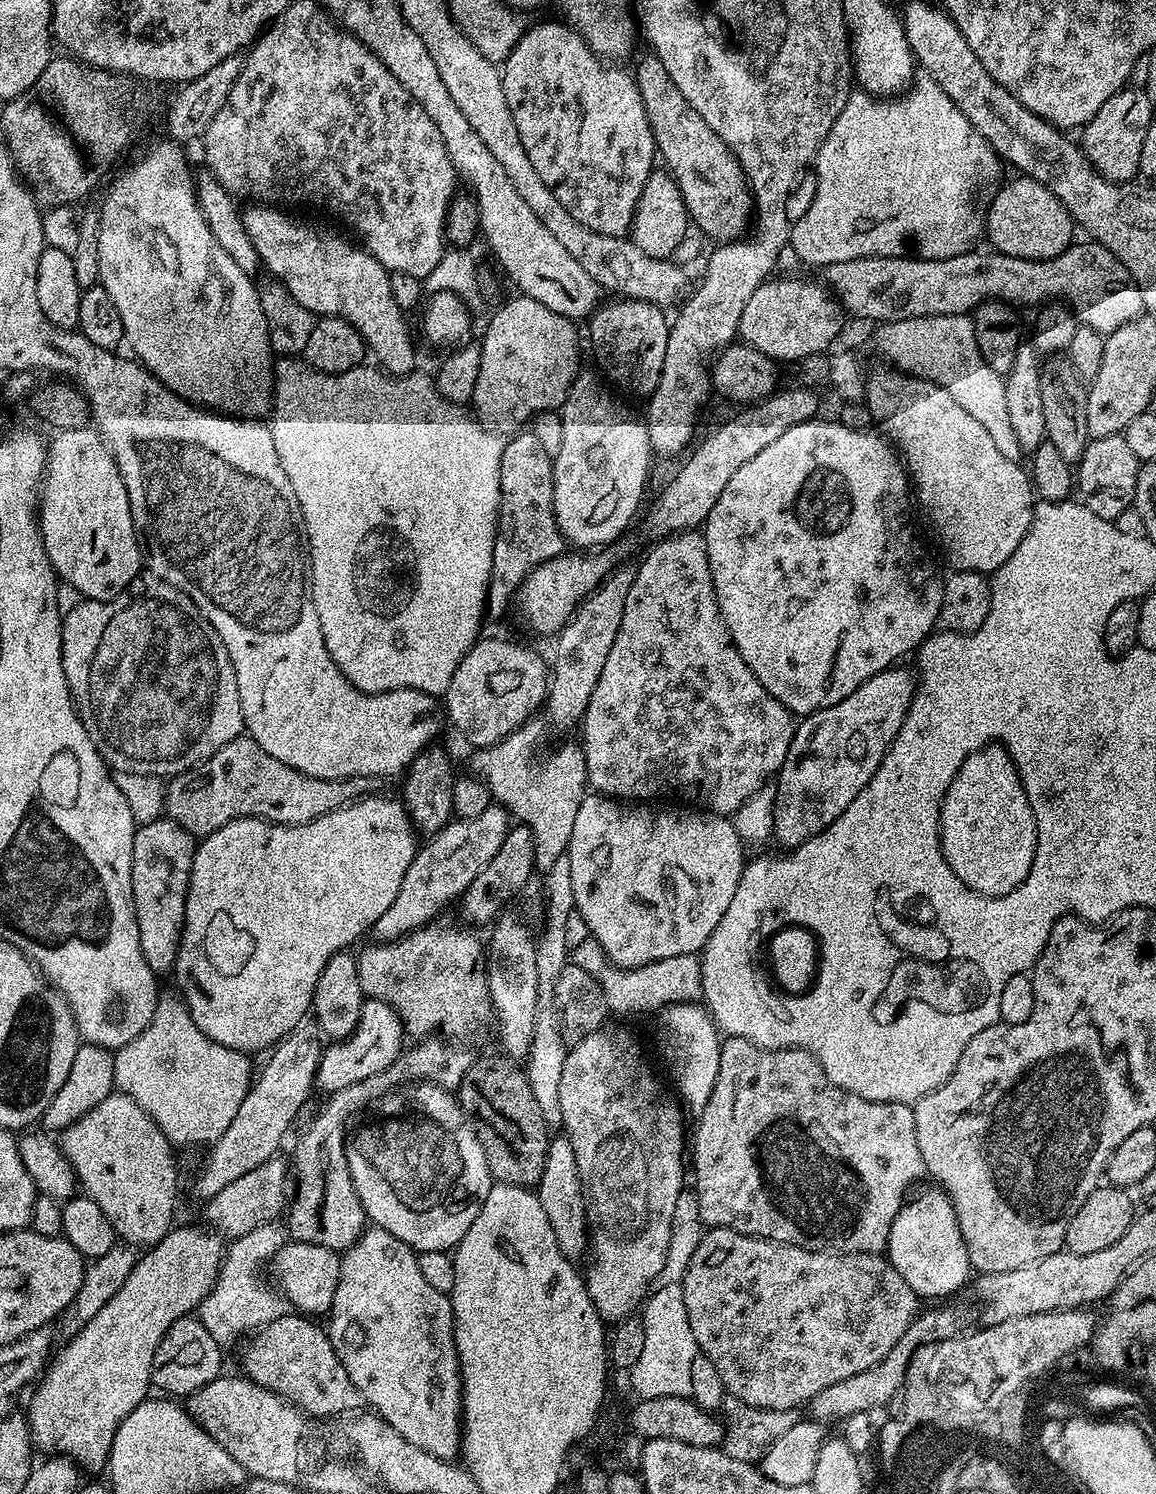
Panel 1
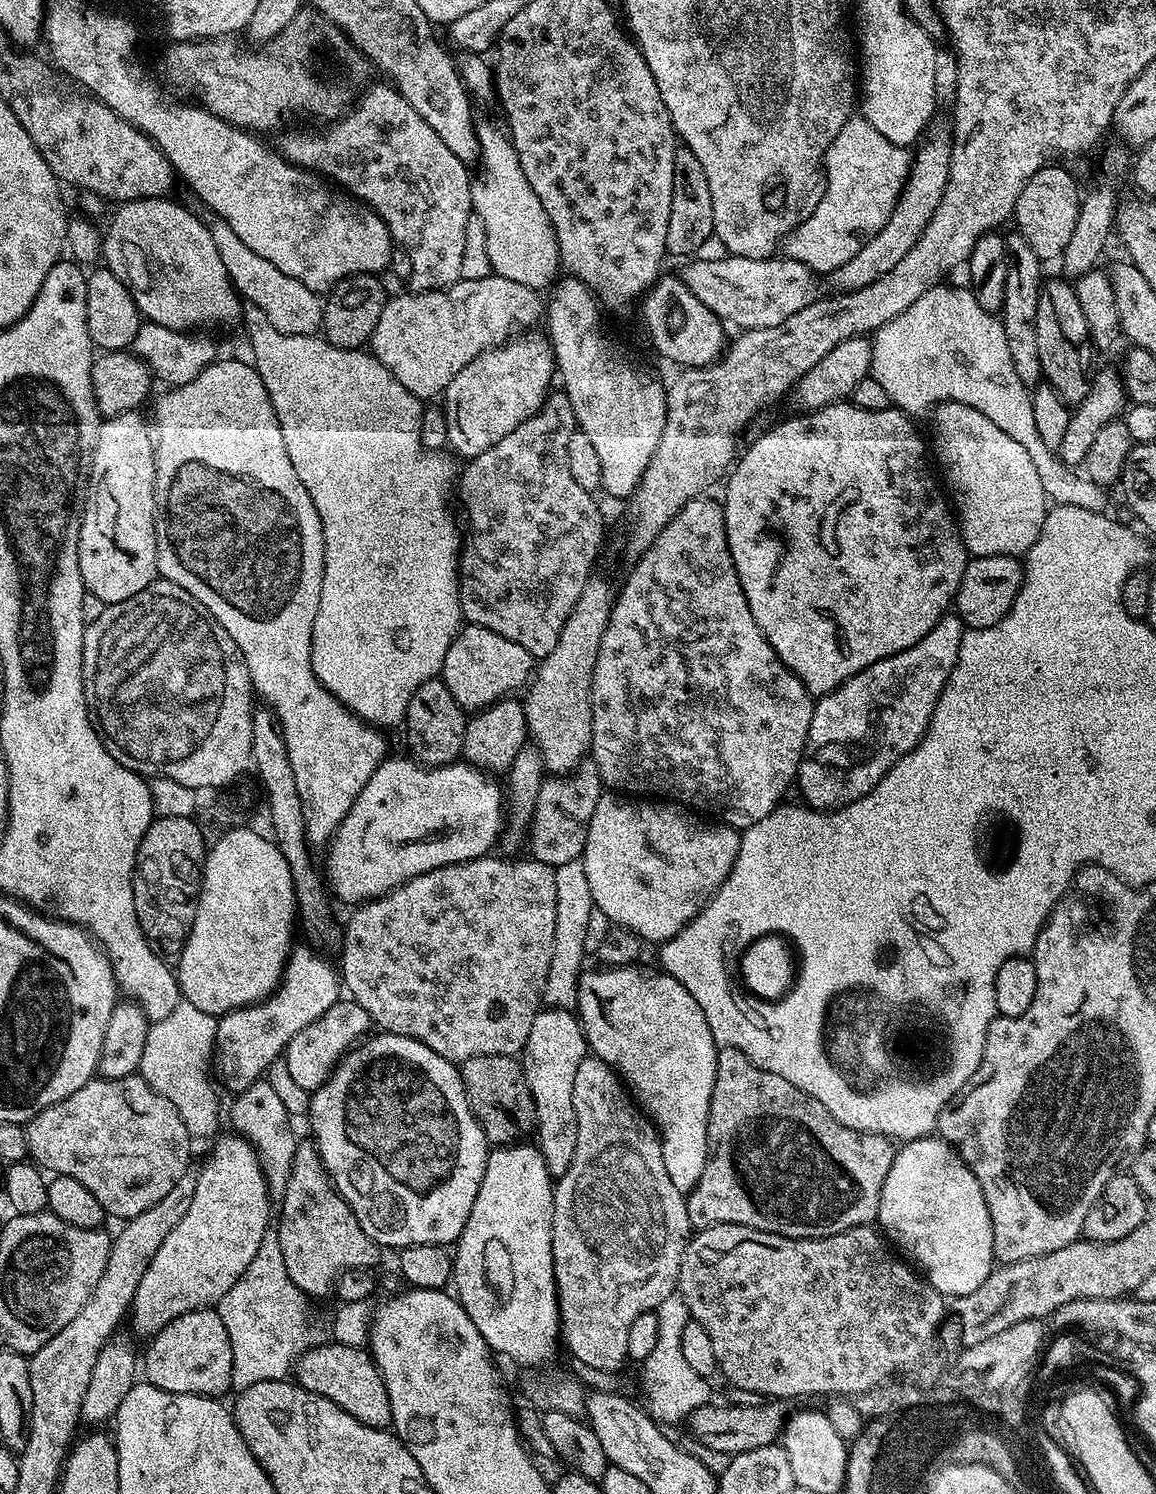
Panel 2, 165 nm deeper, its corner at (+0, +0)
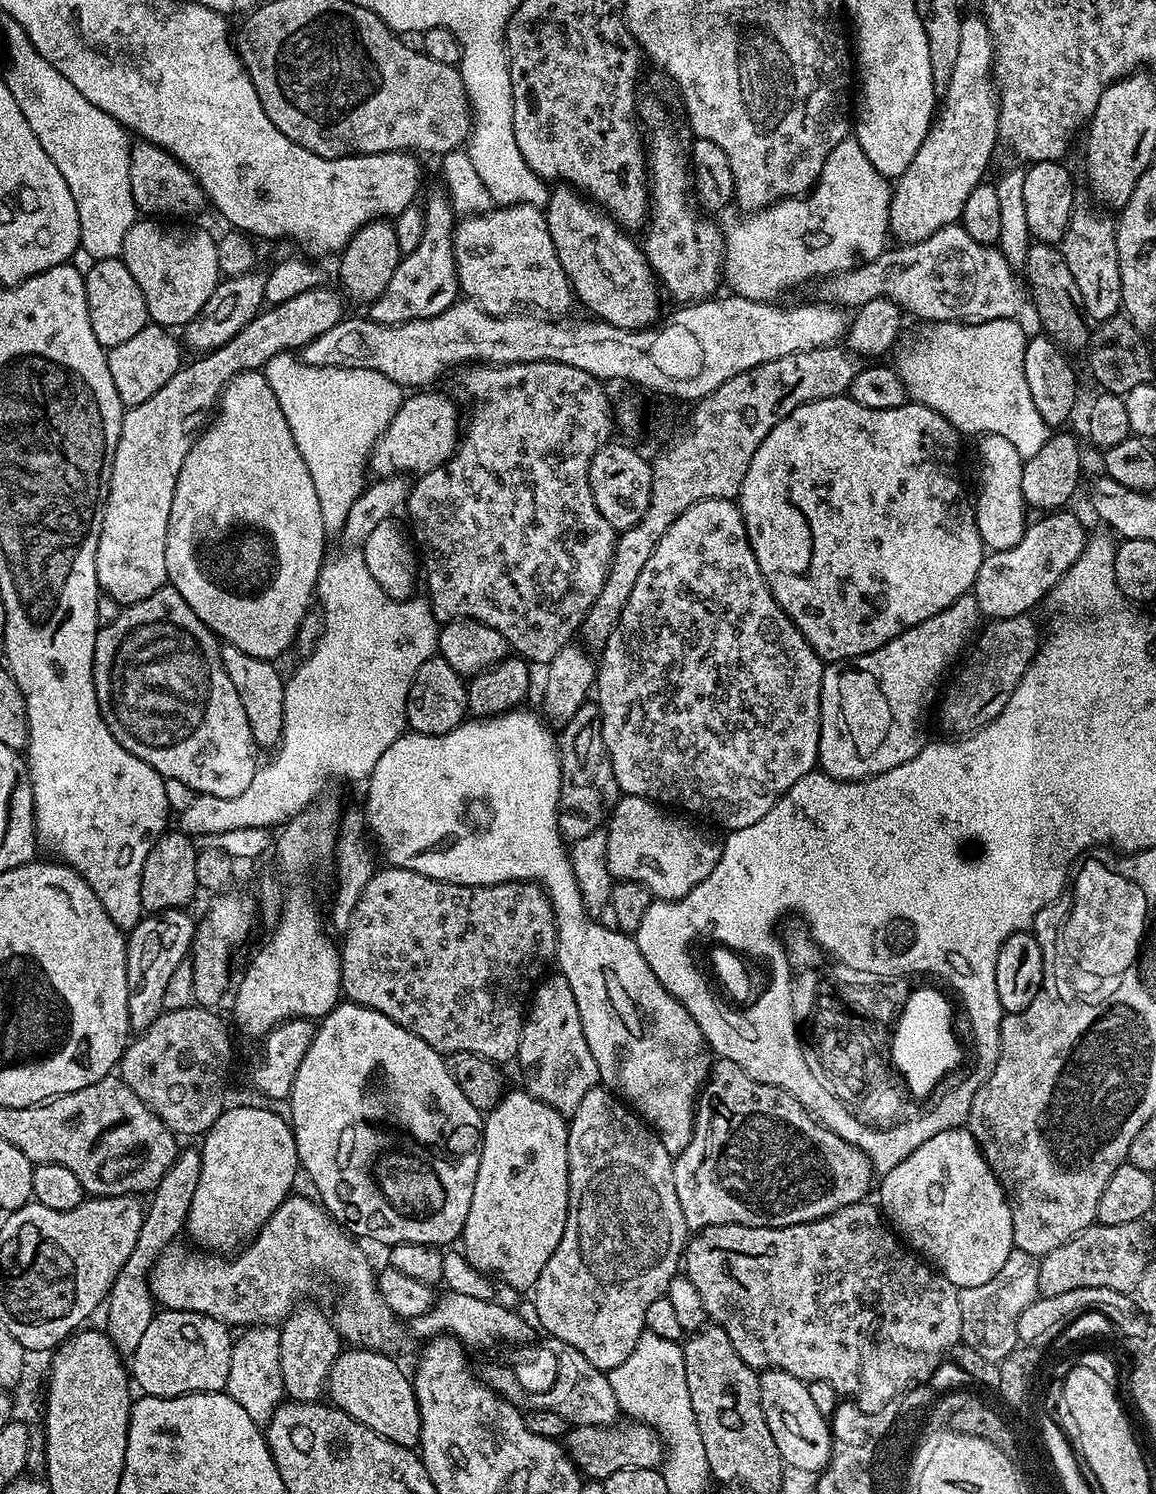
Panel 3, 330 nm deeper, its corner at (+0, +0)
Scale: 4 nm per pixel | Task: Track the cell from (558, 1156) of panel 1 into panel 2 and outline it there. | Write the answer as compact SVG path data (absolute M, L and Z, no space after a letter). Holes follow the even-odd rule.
M548 1006L537 1012L530 1026L530 1038L526 1038L522 1063L536 1111L534 1140L546 1162L546 1170L553 1178L559 1178L566 1174L566 1170L570 1170L570 1162L574 1162L574 1150L578 1150L578 1114L574 1110L574 1078L578 1066L582 1066L589 1052L583 1027L569 1009Z

